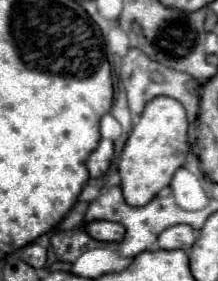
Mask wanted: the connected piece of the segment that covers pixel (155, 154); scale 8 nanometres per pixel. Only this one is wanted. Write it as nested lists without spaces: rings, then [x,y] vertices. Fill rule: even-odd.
[[[156,97],[152,99],[142,115],[136,127],[130,131],[130,137],[120,153],[118,161],[118,173],[122,177],[122,191],[124,199],[132,207],[142,207],[144,203],[152,201],[156,193],[170,185],[172,175],[176,169],[184,165],[186,153],[188,153],[188,121],[186,121],[186,111],[180,101],[172,97]]]

